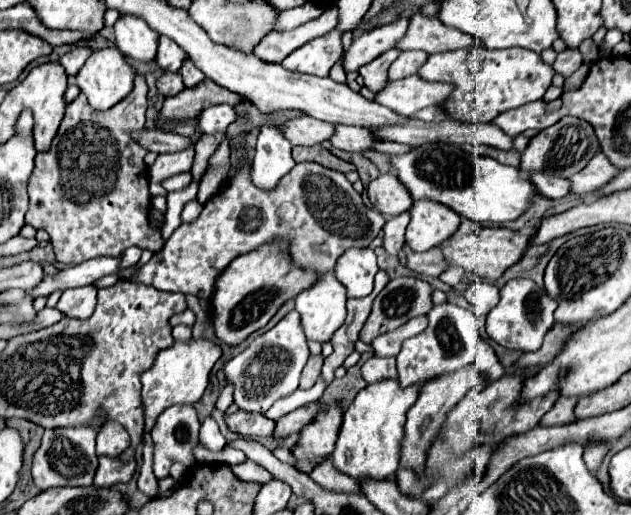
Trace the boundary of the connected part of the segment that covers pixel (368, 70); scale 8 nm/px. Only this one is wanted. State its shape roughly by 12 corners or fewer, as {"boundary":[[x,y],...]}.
{"boundary":[[392,48],[358,72],[364,86],[380,92],[388,82],[388,66],[400,50]]}

